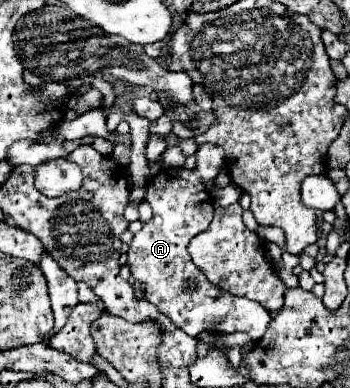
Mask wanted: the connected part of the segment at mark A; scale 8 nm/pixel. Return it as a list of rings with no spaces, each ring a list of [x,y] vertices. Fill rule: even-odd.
[[[203,143],[197,151],[195,171],[189,171],[185,167],[161,169],[149,181],[145,201],[153,209],[153,219],[147,221],[143,229],[135,233],[133,241],[129,243],[131,249],[127,253],[127,265],[133,281],[143,285],[145,299],[153,303],[161,313],[165,313],[187,335],[197,337],[201,331],[209,333],[245,331],[255,341],[259,341],[259,337],[263,337],[271,321],[269,311],[257,301],[225,293],[217,285],[209,283],[207,277],[201,273],[201,269],[195,267],[195,263],[191,261],[191,255],[187,253],[189,241],[197,233],[205,231],[213,219],[213,201],[201,181],[217,177],[223,165],[225,165],[223,149],[213,143]],[[189,281],[195,283],[197,289],[189,291],[187,289]]]

